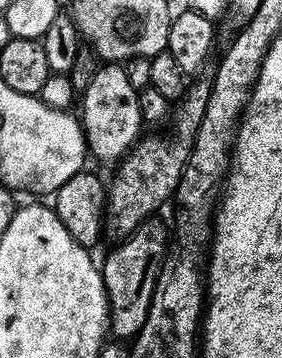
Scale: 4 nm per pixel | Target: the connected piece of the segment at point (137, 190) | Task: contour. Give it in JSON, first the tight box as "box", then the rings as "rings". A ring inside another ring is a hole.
{"box":[104,74,213,242],"rings":[[[202,74],[197,77],[198,80],[187,87],[184,95],[177,101],[176,107],[172,112],[172,129],[175,136],[162,136],[166,134],[146,134],[135,143],[134,147],[122,157],[118,168],[114,172],[114,181],[109,181],[106,189],[106,218],[104,221],[104,232],[107,237],[115,236],[115,241],[121,242],[134,235],[141,224],[155,215],[154,211],[161,206],[165,200],[169,201],[176,189],[180,178],[184,174],[184,166],[190,157],[190,151],[196,138],[196,130],[200,130],[200,121],[204,118],[204,110],[208,107],[208,98],[212,90],[213,75]]]}

